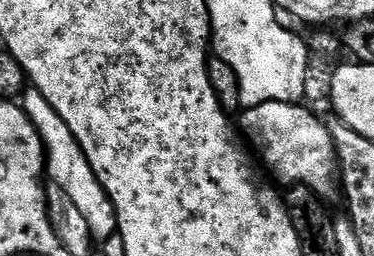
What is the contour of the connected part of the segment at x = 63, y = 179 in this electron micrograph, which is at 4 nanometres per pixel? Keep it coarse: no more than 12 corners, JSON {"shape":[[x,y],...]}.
{"shape":[[35,88],[22,105],[44,142],[46,174],[64,188],[93,239],[117,229],[66,120]]}

